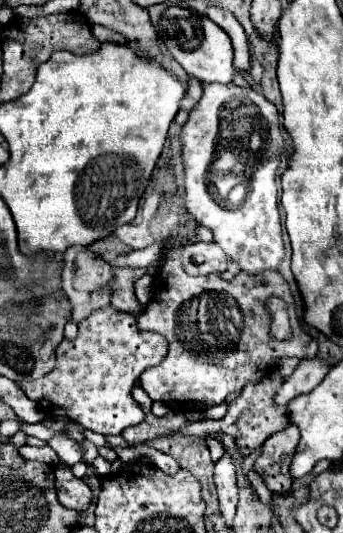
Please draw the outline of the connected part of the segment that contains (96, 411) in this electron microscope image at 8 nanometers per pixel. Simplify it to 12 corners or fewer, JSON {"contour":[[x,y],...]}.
{"contour":[[106,305],[16,385],[52,417],[120,435],[168,341]]}

